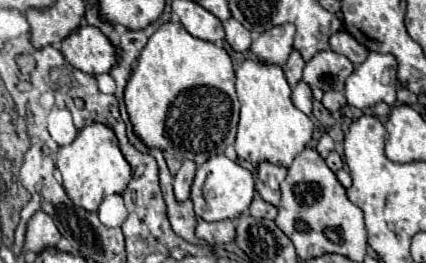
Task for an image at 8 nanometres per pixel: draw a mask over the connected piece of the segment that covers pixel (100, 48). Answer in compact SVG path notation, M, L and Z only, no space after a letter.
M78 26L72 30L62 40L60 52L74 68L92 76L110 72L114 66L114 48L96 26Z

